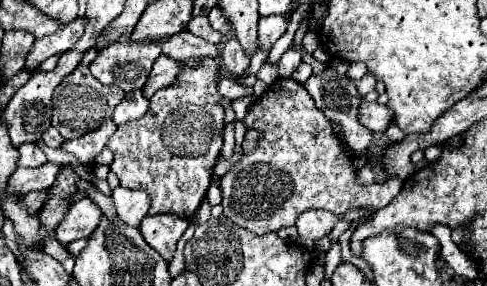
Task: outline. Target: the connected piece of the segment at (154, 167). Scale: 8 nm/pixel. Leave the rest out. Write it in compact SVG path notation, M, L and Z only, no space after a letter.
M211 57L203 59L197 69L181 65L175 85L159 89L159 93L151 97L147 115L119 125L107 141L107 149L113 151L111 171L119 177L121 187L151 195L153 205L149 215L173 213L191 219L199 209L223 145L221 131L225 115L219 101L215 61Z

